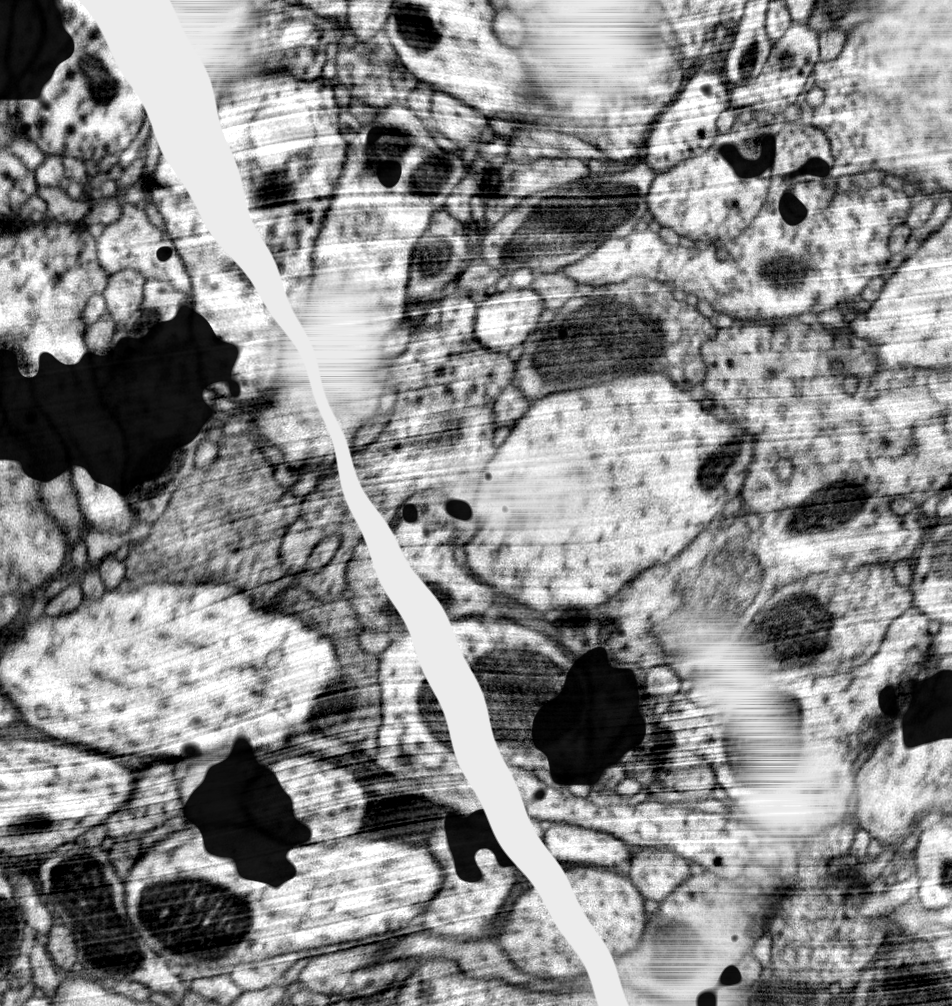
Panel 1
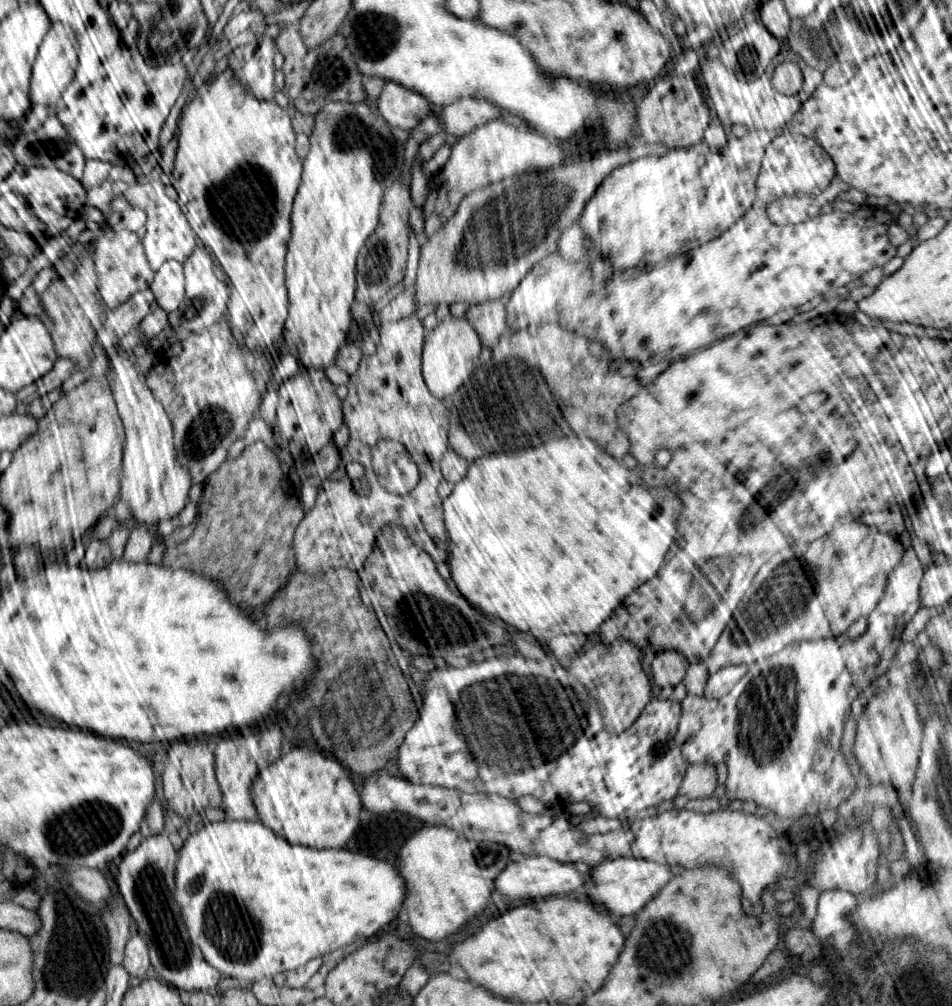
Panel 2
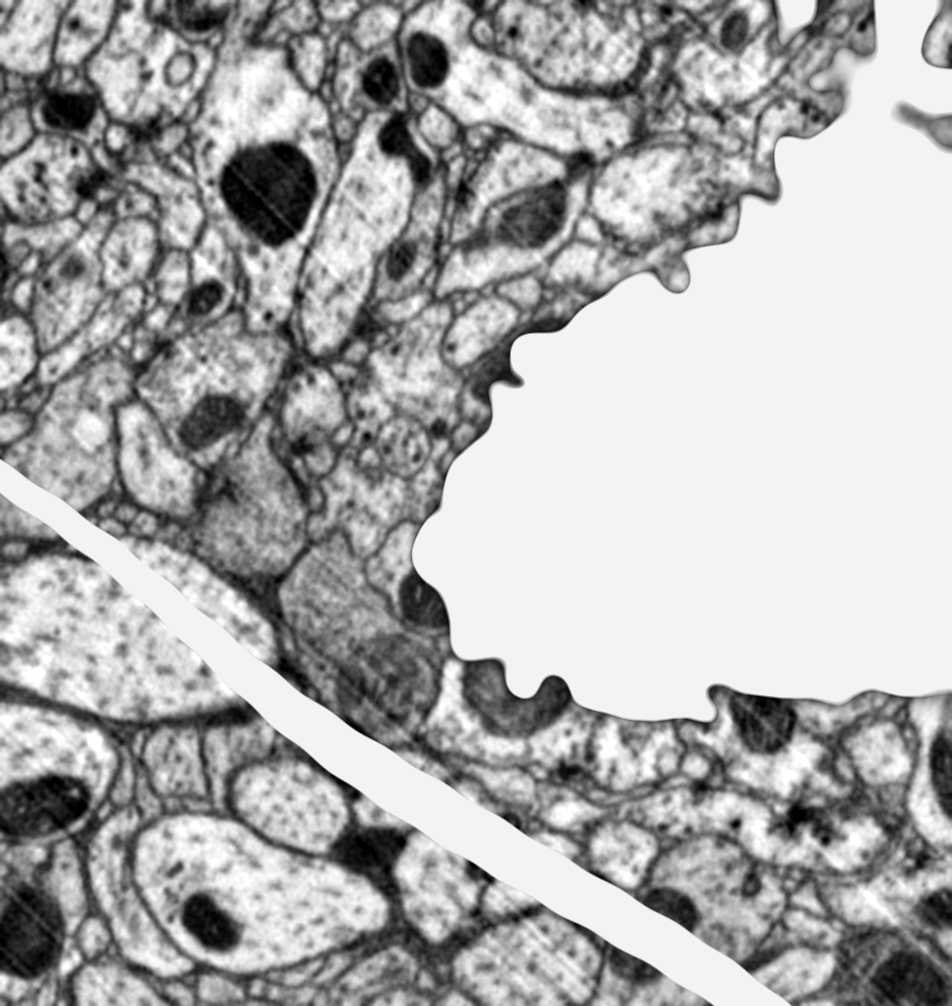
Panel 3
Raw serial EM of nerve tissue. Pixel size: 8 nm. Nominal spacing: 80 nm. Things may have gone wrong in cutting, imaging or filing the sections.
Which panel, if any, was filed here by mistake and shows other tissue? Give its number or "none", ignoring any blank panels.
none

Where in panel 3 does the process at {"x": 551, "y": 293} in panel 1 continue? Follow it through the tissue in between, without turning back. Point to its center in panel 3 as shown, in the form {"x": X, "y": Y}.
{"x": 527, "y": 292}

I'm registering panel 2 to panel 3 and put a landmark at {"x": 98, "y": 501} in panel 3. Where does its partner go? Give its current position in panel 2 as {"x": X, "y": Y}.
{"x": 94, "y": 521}

